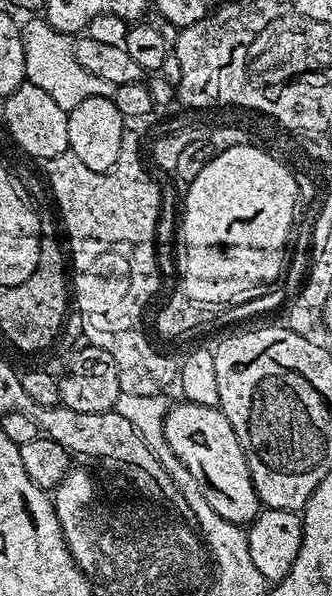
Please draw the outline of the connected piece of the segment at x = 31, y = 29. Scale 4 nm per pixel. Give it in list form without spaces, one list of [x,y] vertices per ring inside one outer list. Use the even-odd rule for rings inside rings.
[[[39,20],[39,23],[31,22],[25,26],[23,42],[27,81],[37,88],[42,88],[53,99],[53,104],[57,104],[57,108],[72,110],[77,108],[77,104],[81,104],[81,100],[89,100],[93,96],[114,98],[116,86],[109,84],[109,80],[101,80],[101,76],[93,76],[85,72],[85,68],[77,60],[75,38],[72,35],[62,34],[46,20]]]

